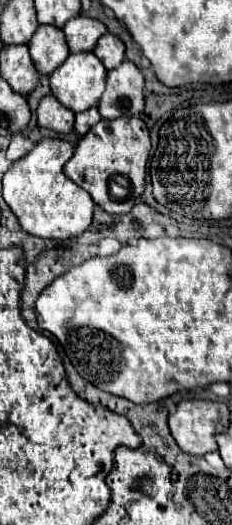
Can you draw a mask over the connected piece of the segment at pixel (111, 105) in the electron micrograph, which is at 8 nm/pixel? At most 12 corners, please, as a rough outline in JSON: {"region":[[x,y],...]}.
{"region":[[124,59],[108,71],[104,119],[144,109],[144,77]]}

